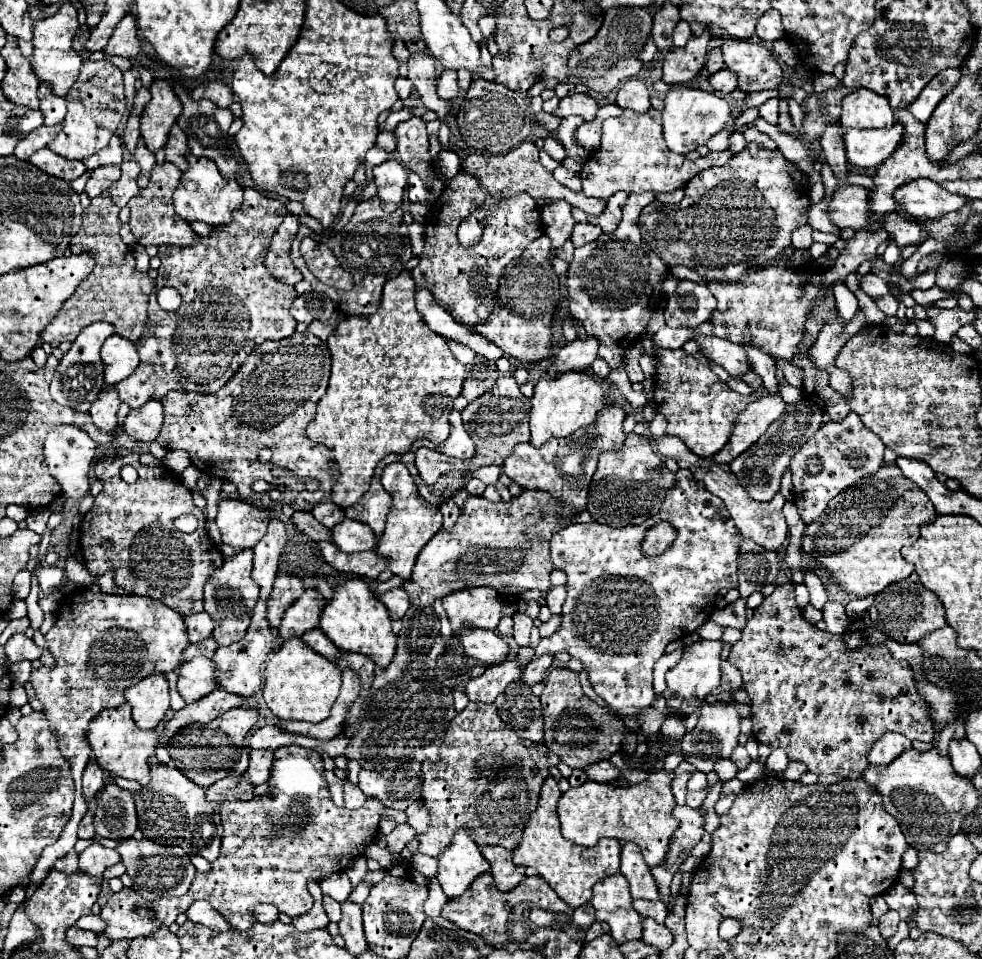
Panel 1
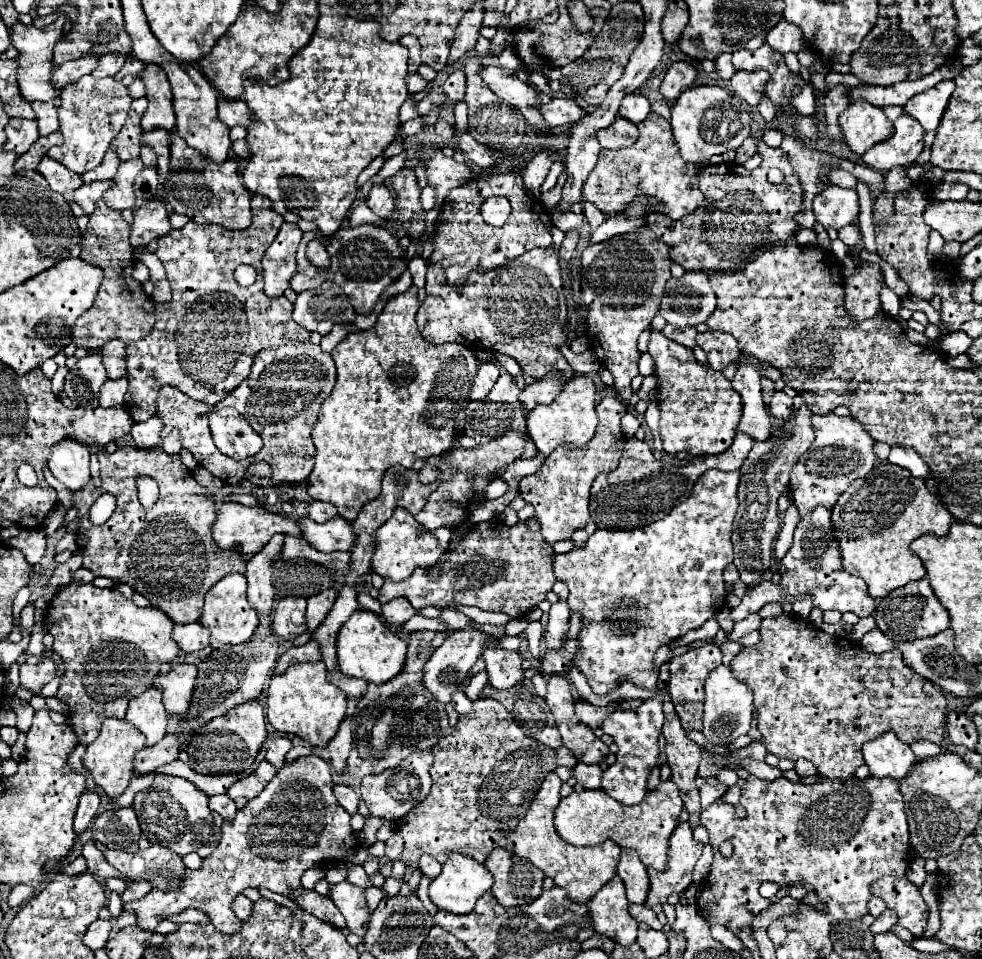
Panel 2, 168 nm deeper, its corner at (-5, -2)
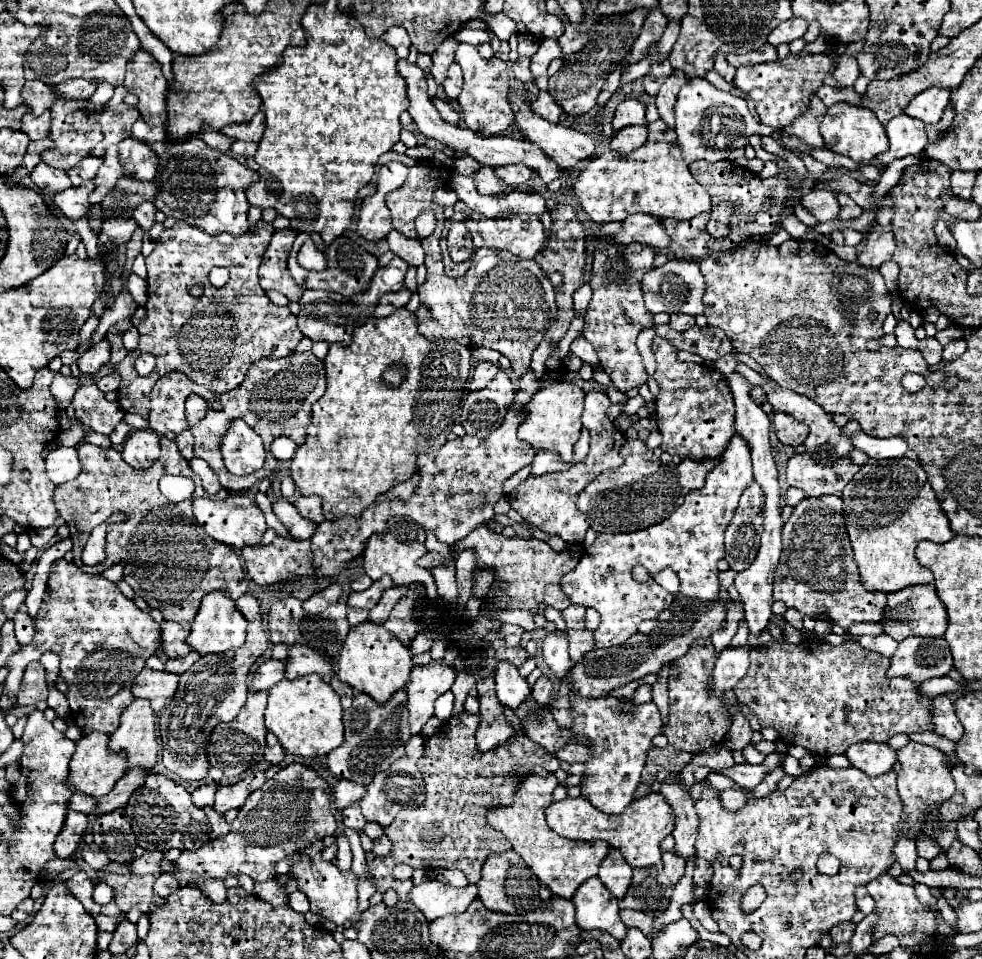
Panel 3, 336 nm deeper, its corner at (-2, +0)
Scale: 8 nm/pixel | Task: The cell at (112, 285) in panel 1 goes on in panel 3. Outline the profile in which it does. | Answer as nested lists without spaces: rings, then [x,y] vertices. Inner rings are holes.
[[[131,326],[129,330],[121,332],[121,340],[123,340],[123,344],[125,344],[127,350],[135,350],[135,346],[137,346],[137,342],[139,342],[139,332],[137,332],[137,328]]]

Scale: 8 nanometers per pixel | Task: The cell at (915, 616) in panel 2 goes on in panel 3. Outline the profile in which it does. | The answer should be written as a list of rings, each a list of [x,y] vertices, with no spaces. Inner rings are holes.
[[[933,584],[907,586],[899,592],[887,594],[887,606],[883,612],[883,632],[901,642],[907,636],[943,636],[947,630],[947,610],[939,600]]]

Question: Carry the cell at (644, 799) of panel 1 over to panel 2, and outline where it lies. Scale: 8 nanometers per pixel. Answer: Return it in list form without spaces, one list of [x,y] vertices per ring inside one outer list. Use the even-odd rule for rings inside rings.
[[[664,780],[658,784],[656,790],[646,794],[646,800],[642,800],[642,804],[630,808],[618,804],[616,800],[610,800],[602,790],[572,792],[570,796],[560,800],[554,814],[554,824],[562,840],[574,846],[596,846],[606,840],[612,840],[620,848],[636,850],[644,866],[664,870],[668,862],[668,840],[674,828],[678,826],[680,812],[682,812],[680,792],[678,788],[674,788],[672,780]]]

